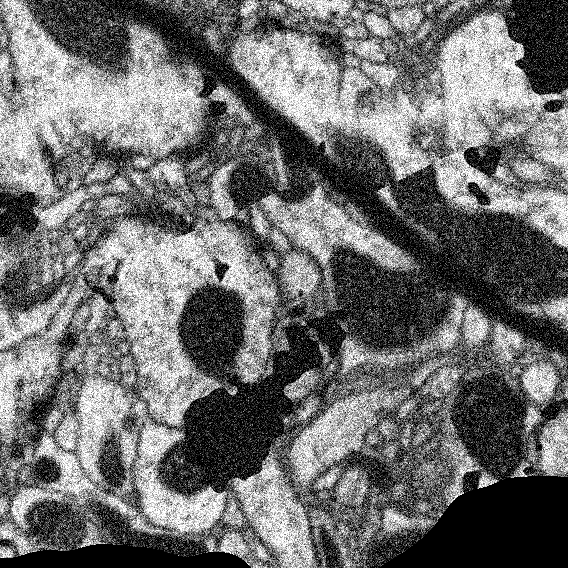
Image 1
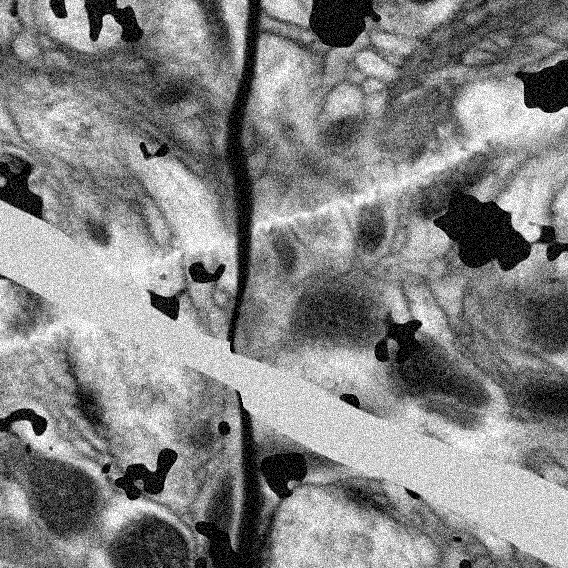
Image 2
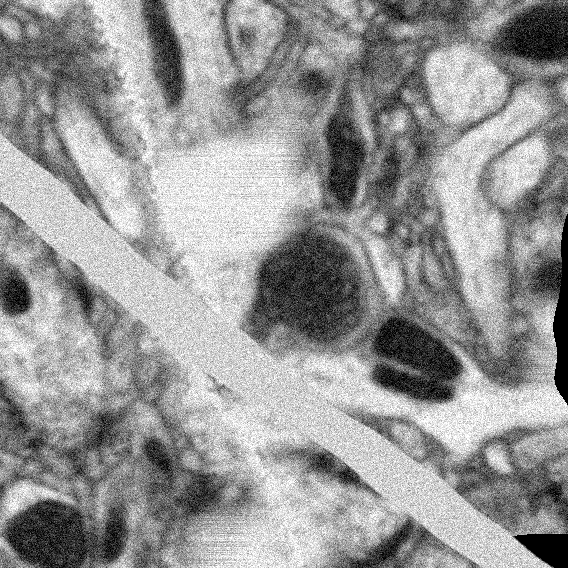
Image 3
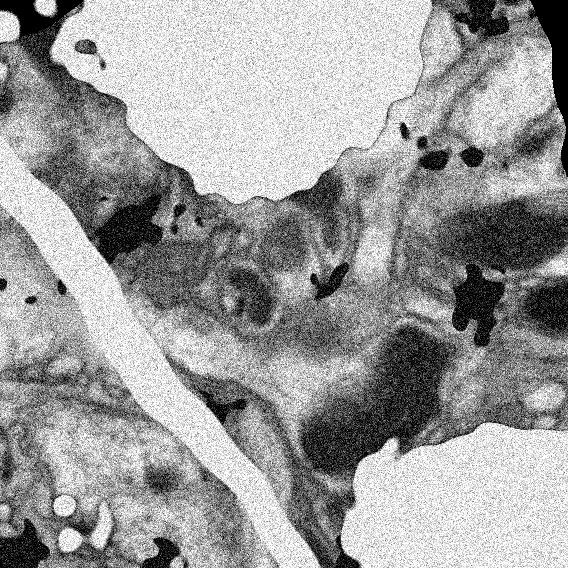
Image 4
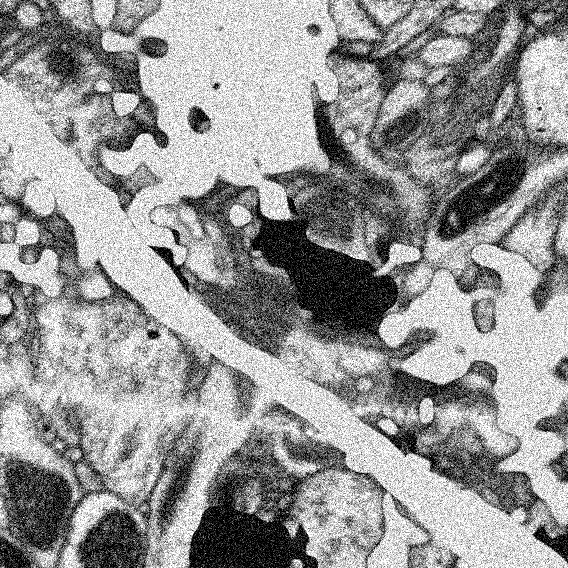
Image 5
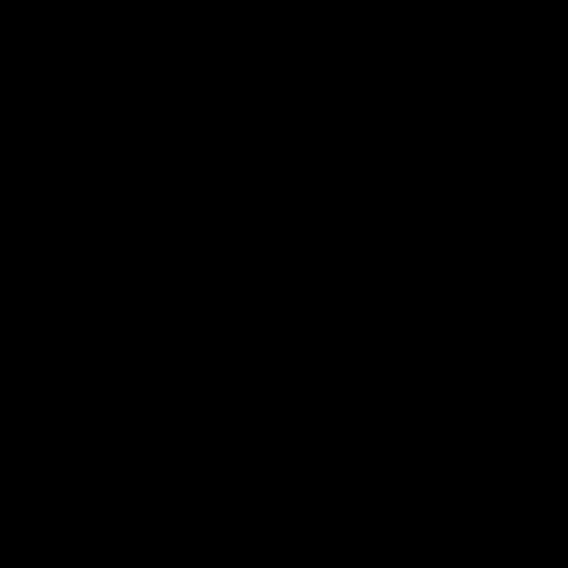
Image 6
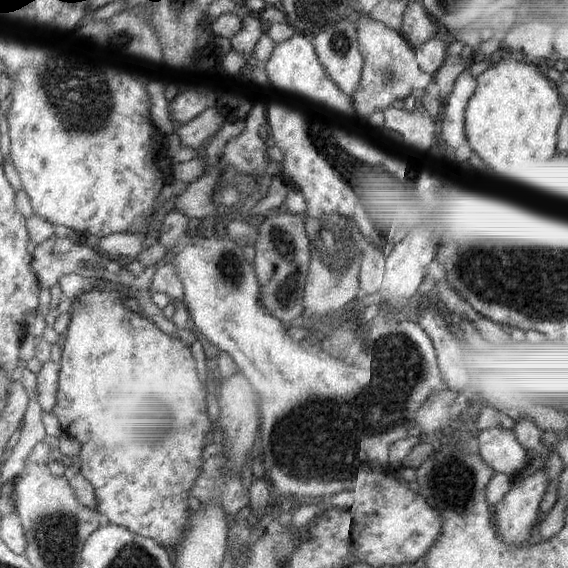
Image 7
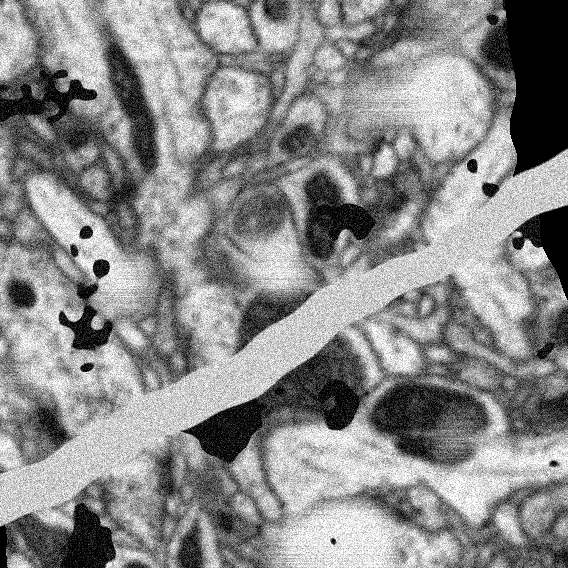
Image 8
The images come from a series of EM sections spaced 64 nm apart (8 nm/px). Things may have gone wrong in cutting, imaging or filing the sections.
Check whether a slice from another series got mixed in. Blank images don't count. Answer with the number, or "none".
none

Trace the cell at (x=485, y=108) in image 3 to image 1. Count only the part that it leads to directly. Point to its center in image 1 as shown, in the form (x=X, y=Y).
(x=485, y=68)

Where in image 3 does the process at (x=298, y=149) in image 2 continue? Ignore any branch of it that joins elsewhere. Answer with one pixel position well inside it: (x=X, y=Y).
(x=255, y=28)

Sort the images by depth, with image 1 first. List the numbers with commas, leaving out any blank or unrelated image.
1, 7, 4, 5, 2, 8, 3

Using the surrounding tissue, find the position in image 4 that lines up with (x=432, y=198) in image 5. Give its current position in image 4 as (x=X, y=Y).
(x=345, y=166)

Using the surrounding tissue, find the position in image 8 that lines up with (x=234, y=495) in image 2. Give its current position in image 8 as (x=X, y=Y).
(x=202, y=534)

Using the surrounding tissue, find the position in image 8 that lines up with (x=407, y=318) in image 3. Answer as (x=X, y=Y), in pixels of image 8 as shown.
(x=424, y=380)

